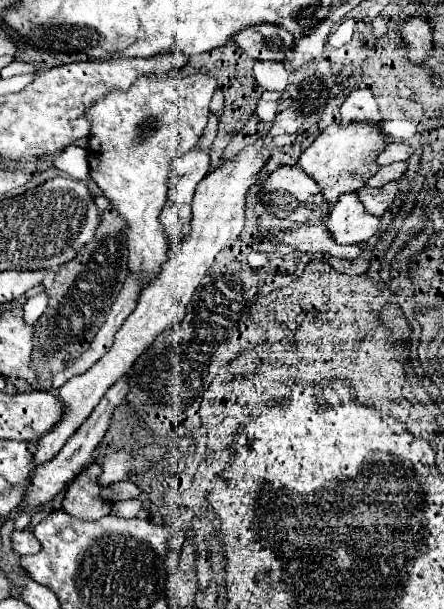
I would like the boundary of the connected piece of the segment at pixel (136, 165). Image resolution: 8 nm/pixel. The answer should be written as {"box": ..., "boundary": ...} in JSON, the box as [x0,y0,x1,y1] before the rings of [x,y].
{"box":[86,73,218,285],"boundary":[[[194,73],[194,75],[188,75],[184,79],[176,79],[176,77],[166,77],[166,75],[144,75],[144,77],[138,77],[134,81],[134,85],[128,89],[128,91],[122,91],[122,89],[112,89],[108,91],[102,99],[98,99],[90,111],[88,111],[88,121],[90,121],[90,137],[88,137],[88,145],[86,145],[86,153],[88,153],[88,163],[90,163],[90,177],[96,181],[96,185],[102,189],[102,195],[106,199],[110,199],[110,203],[118,209],[120,217],[126,221],[126,247],[128,247],[128,267],[130,269],[138,269],[138,273],[146,273],[144,277],[144,285],[146,281],[150,281],[150,277],[154,277],[154,273],[158,273],[162,261],[166,261],[166,251],[168,251],[168,241],[166,241],[166,231],[160,223],[160,213],[166,205],[166,199],[168,199],[168,175],[170,175],[170,165],[172,165],[172,159],[182,155],[182,153],[188,153],[190,149],[194,149],[194,145],[198,143],[200,135],[202,135],[202,129],[206,127],[206,121],[208,121],[208,109],[210,109],[210,99],[214,95],[214,89],[218,87],[216,79],[210,77],[210,75],[202,75],[202,73]]]}

